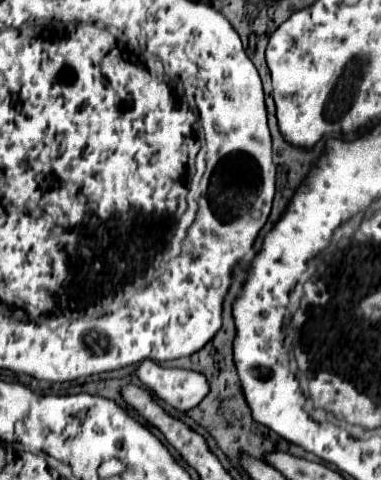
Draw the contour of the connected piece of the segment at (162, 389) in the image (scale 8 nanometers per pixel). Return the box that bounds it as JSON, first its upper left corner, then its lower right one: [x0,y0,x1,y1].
[137,361,207,411]

